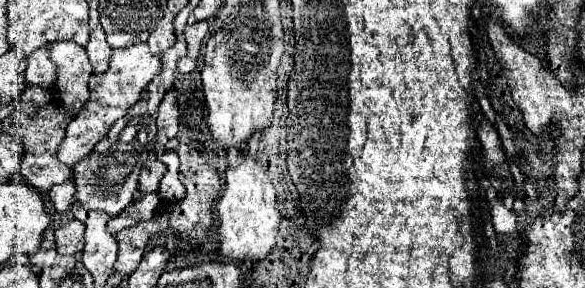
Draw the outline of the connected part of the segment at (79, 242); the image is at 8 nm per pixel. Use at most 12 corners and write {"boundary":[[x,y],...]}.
{"boundary":[[77,219],[55,231],[57,253],[83,251],[85,225]]}

